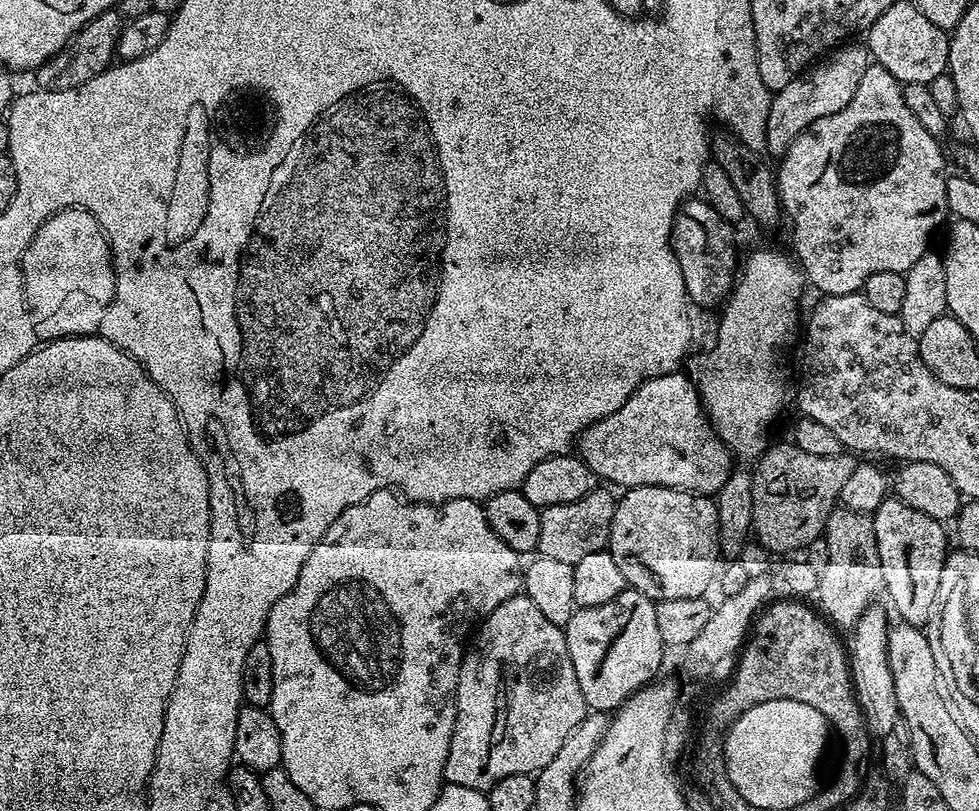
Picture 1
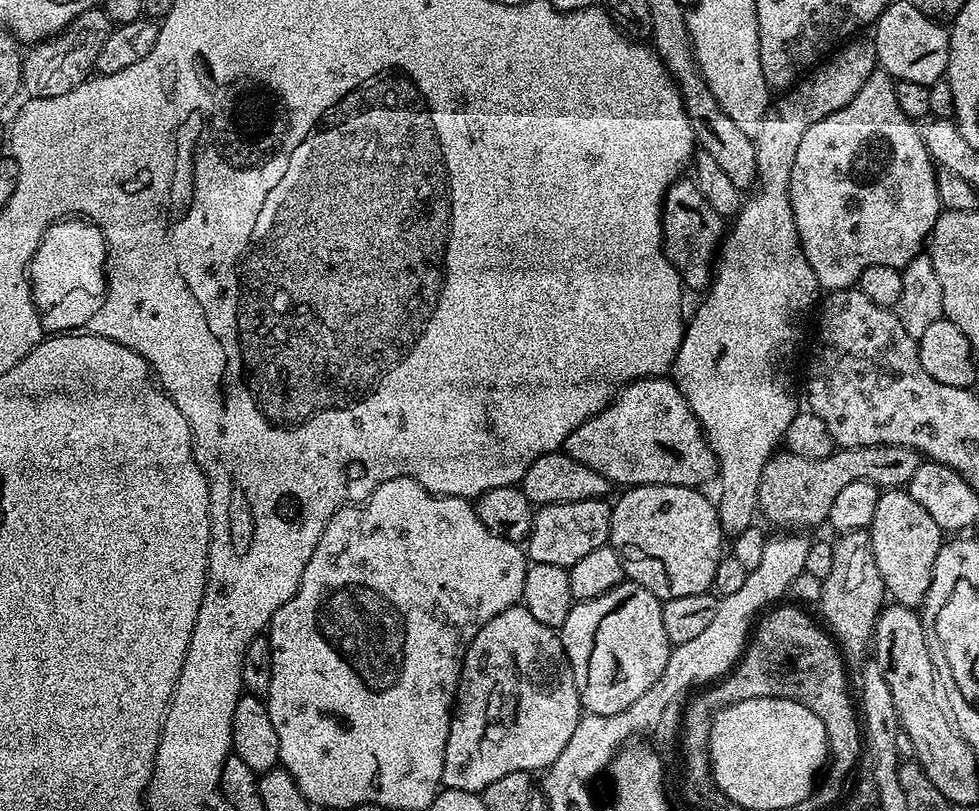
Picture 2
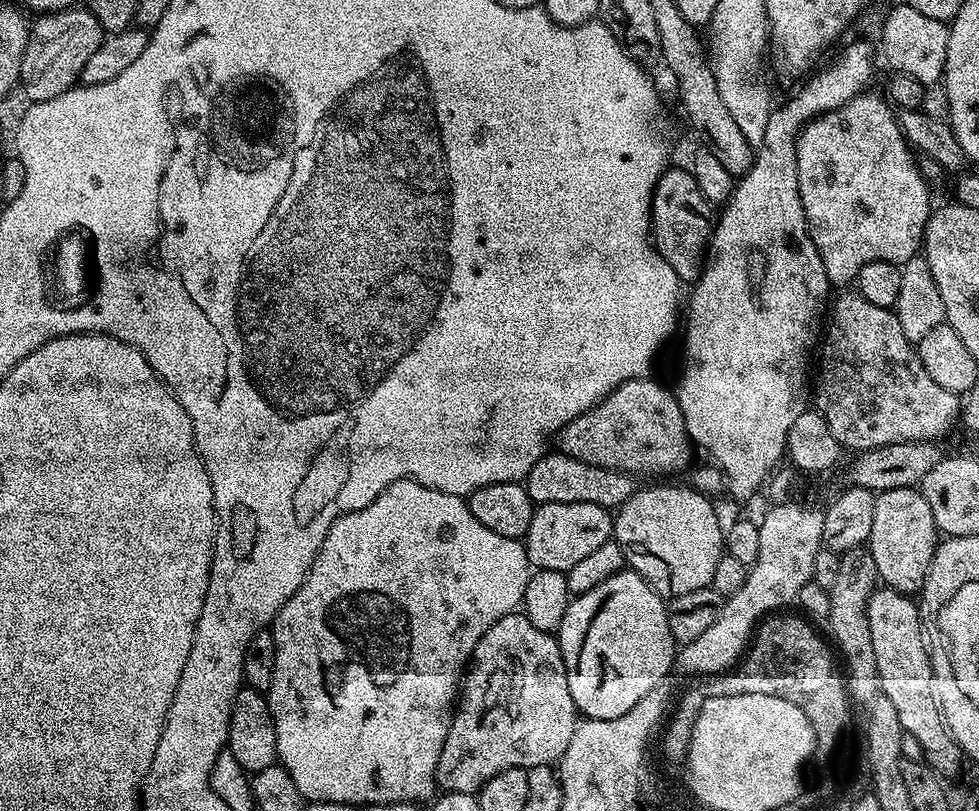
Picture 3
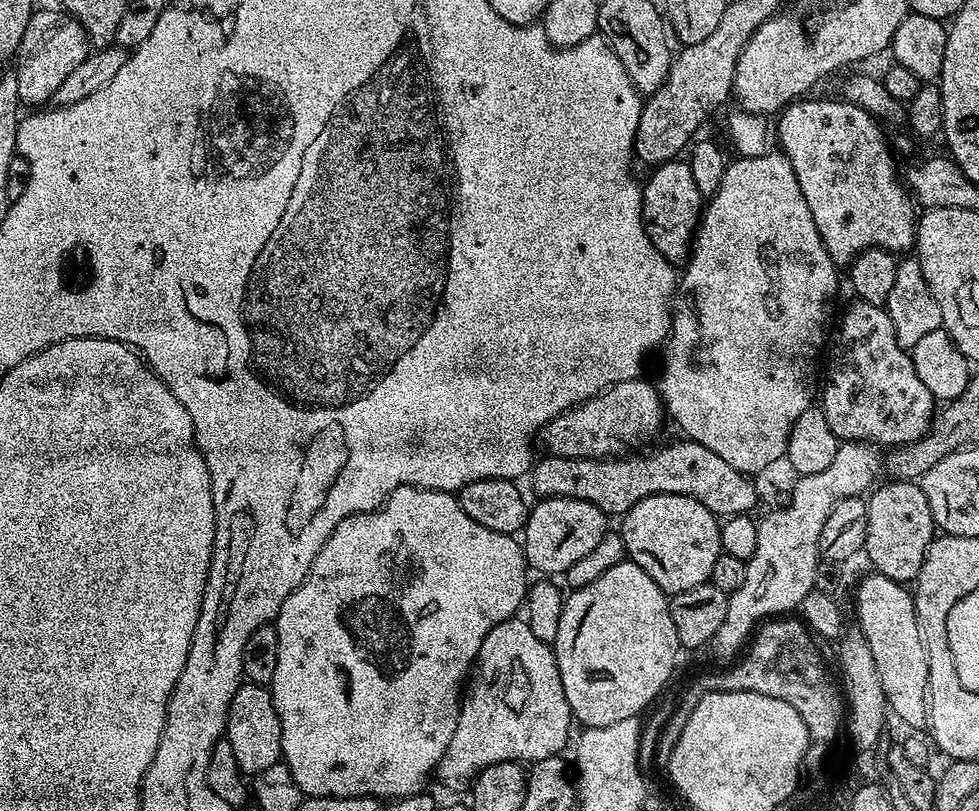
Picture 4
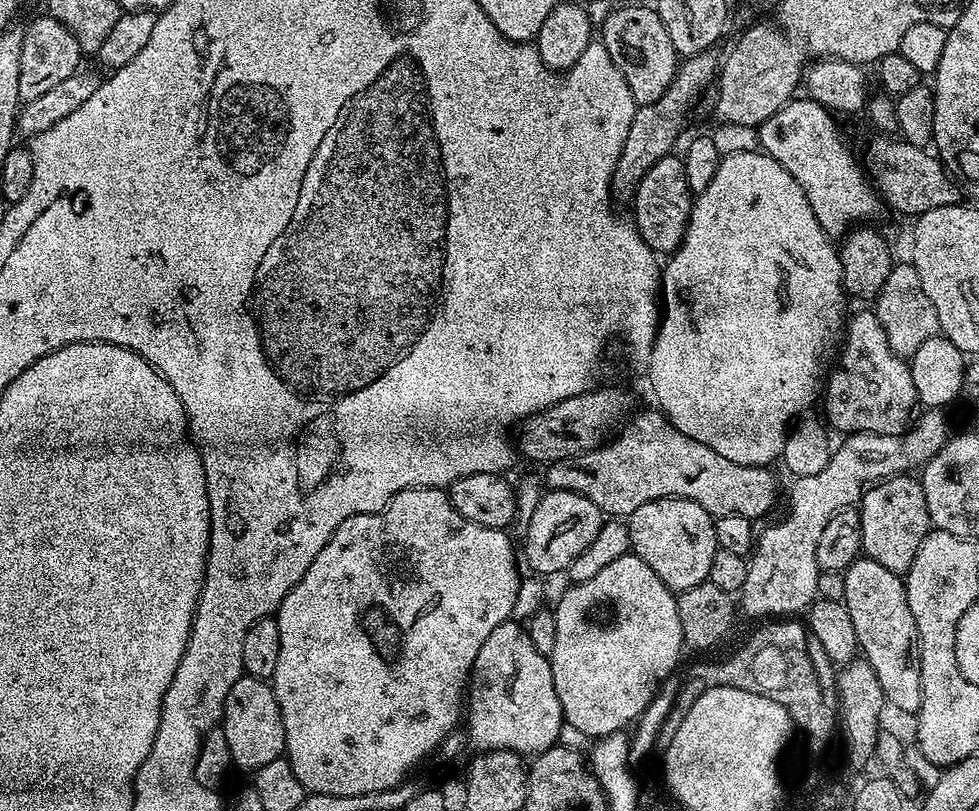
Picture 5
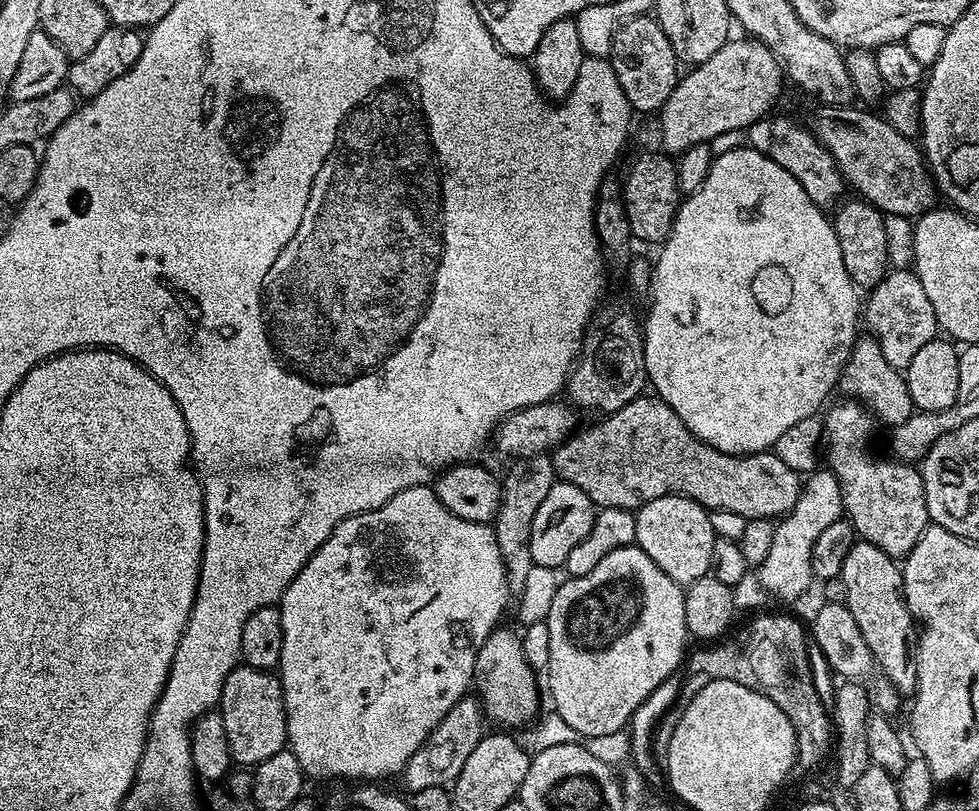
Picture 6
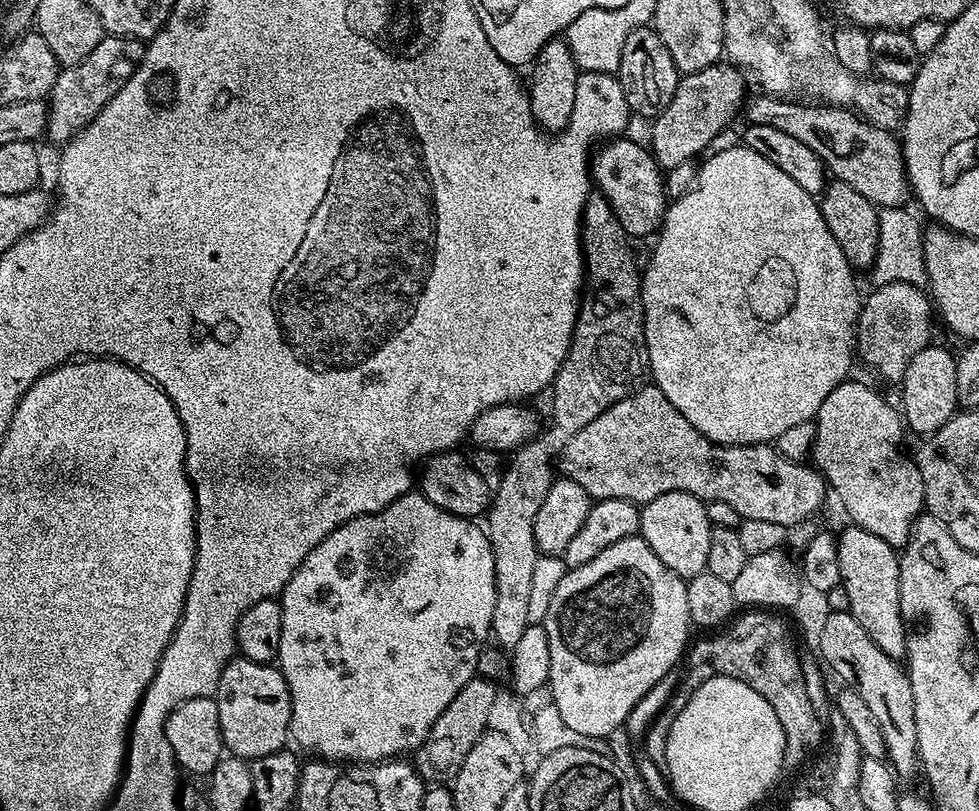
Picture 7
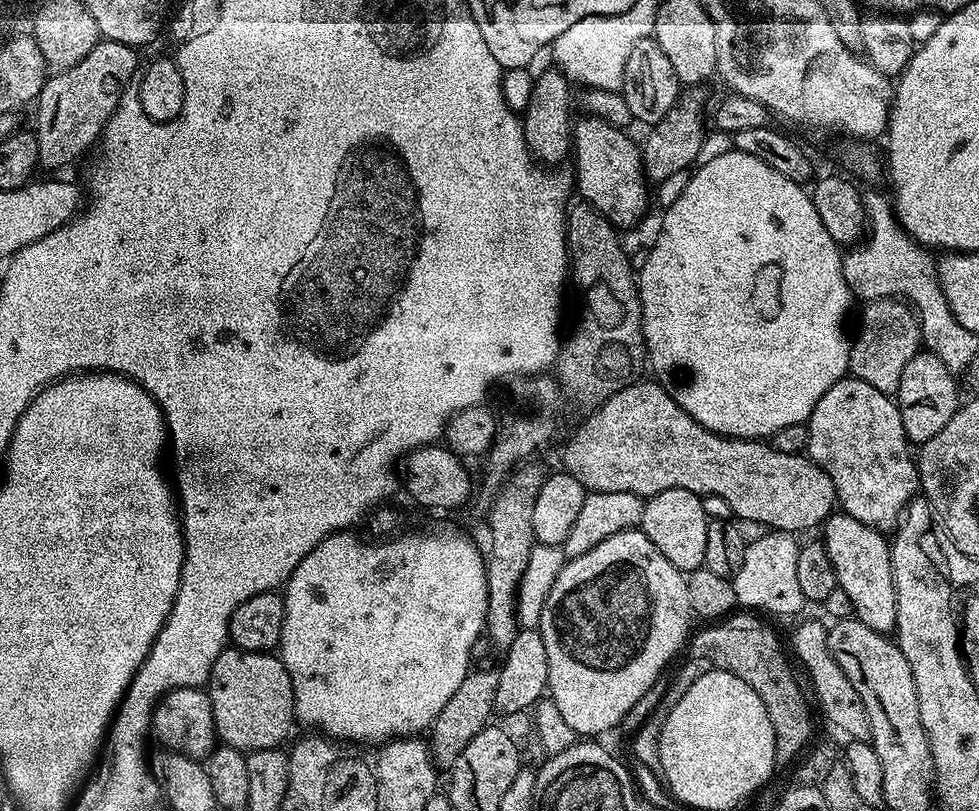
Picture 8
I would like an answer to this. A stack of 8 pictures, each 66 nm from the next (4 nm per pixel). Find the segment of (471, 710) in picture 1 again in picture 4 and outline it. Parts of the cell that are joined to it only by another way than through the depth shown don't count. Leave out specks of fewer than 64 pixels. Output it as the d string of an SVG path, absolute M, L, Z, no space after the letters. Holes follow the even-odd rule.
M523 618L503 620L482 642L476 655L474 671L471 673L472 689L467 689L460 706L458 726L446 754L442 754L436 765L435 779L440 779L452 792L469 787L476 776L498 762L535 762L542 758L560 756L563 748L570 744L568 731L574 728L572 711L566 702L566 690L562 690L562 678L558 674L558 662L553 645L542 642Z

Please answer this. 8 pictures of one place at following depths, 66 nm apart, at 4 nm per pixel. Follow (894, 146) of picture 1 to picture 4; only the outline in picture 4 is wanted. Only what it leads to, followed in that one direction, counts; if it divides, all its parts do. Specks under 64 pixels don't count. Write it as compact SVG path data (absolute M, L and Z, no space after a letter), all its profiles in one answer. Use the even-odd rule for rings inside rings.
M812 98L793 100L787 108L779 113L778 119L780 119L780 121L776 124L776 132L780 135L781 145L779 144L779 147L782 149L784 155L787 156L790 166L798 178L798 186L802 186L802 194L806 198L806 206L810 206L810 214L814 218L814 226L818 228L818 234L822 238L822 242L826 246L830 258L838 266L848 266L851 265L853 258L855 258L858 253L866 251L867 248L884 248L887 252L893 254L904 254L900 252L906 251L907 248L909 251L916 243L918 212L914 207L914 200L910 195L909 189L902 183L901 177L900 180L896 177L897 157L890 147L889 137L884 137L884 132L880 129L880 127L882 127L881 121L870 112L866 111L866 109L863 109L862 106L850 104L843 98L836 98L836 100L808 99Z

